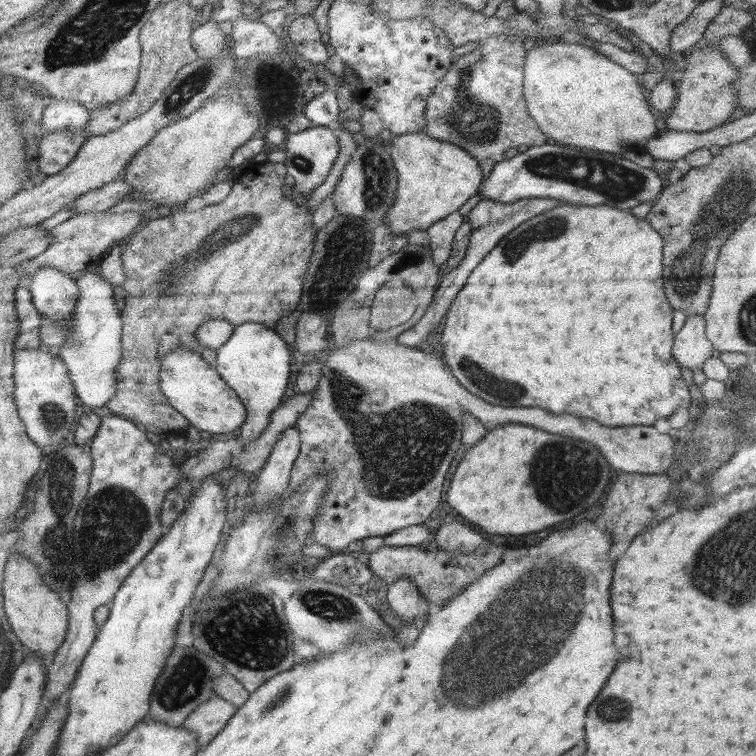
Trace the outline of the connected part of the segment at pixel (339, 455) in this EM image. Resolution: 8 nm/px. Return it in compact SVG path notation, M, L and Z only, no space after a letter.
M363 338L362 340L353 340L352 343L347 346L334 346L334 350L329 348L323 352L328 355L325 358L322 357L322 373L318 386L314 390L312 400L309 402L308 408L299 416L299 419L295 422L294 426L299 430L300 446L299 453L294 461L291 468L291 475L289 478L288 494L293 494L295 490L309 477L323 472L323 470L331 470L331 478L329 487L325 490L323 497L321 498L320 514L313 520L311 528L311 535L309 538L316 544L322 544L328 546L329 550L334 552L344 550L355 540L363 540L373 536L383 537L387 533L399 531L400 529L406 528L407 526L414 526L423 524L430 518L430 513L436 510L440 503L440 496L442 496L442 486L444 486L444 480L446 480L446 474L450 470L450 464L454 460L454 454L458 452L458 446L460 446L460 430L462 430L462 414L469 412L472 416L475 416L480 422L487 428L487 430L494 430L502 426L502 424L508 424L508 422L516 422L516 424L528 424L528 426L534 426L534 428L540 428L544 432L552 432L552 434L562 434L562 436L570 436L570 438L576 438L576 440L584 440L584 442L592 442L596 444L596 448L600 448L600 452L604 454L604 458L608 460L608 464L614 468L617 472L636 472L646 474L665 474L668 468L676 461L676 450L674 450L675 436L673 433L662 434L656 430L653 426L634 425L627 427L608 427L596 422L596 420L588 420L588 418L578 418L578 416L570 416L570 414L550 414L550 412L544 412L542 408L504 408L504 406L494 406L494 404L488 404L484 400L480 400L478 396L472 396L470 392L466 392L460 383L453 377L453 374L449 370L444 368L444 364L440 362L441 358L434 352L431 352L425 347L410 348L397 342L396 338L388 338L387 340L371 340L371 338Z

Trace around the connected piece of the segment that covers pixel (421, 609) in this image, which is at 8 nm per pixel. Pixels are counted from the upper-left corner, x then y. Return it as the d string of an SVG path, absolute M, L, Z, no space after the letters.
M403 576L389 585L387 600L390 608L404 619L404 622L420 622L421 626L426 623L430 614L429 604L421 596L418 587Z

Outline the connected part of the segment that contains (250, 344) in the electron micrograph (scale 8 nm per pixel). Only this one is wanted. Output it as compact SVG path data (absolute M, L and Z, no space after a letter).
M244 323L216 349L216 373L234 389L247 408L247 420L239 428L239 442L256 440L268 426L271 412L281 403L292 374L291 352L284 339L263 323Z

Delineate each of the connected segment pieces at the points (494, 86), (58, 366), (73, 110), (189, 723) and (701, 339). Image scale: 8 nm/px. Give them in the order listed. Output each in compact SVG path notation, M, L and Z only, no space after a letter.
M516 8L510 19L504 21L510 28L510 35L490 35L480 40L479 47L472 52L454 58L446 76L428 95L423 133L464 148L479 163L503 161L504 152L509 148L525 149L548 143L528 112L523 93L527 51L523 43L526 39L519 36L524 30L530 30L532 20L532 15Z
M38 348L15 349L13 382L18 414L25 424L27 435L43 450L52 446L58 450L66 443L66 436L73 432L82 409L70 380L64 361L54 353L43 352Z
M49 98L45 102L40 126L46 132L79 130L87 124L90 113L77 100Z
M214 694L212 698L199 704L180 728L195 732L199 748L203 749L224 729L236 709L237 706Z
M688 314L686 324L674 338L672 358L679 367L689 370L703 370L704 363L716 353L705 333L705 317L702 314Z

